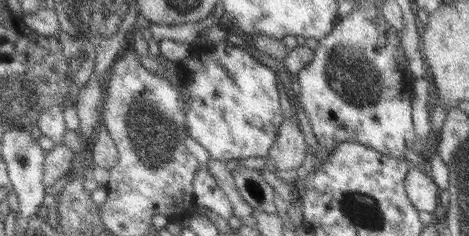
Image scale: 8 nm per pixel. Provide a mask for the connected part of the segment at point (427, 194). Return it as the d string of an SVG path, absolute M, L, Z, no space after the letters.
M411 167L404 178L404 191L407 200L419 212L429 212L437 208L438 188L433 184L429 175L420 172L416 167Z

